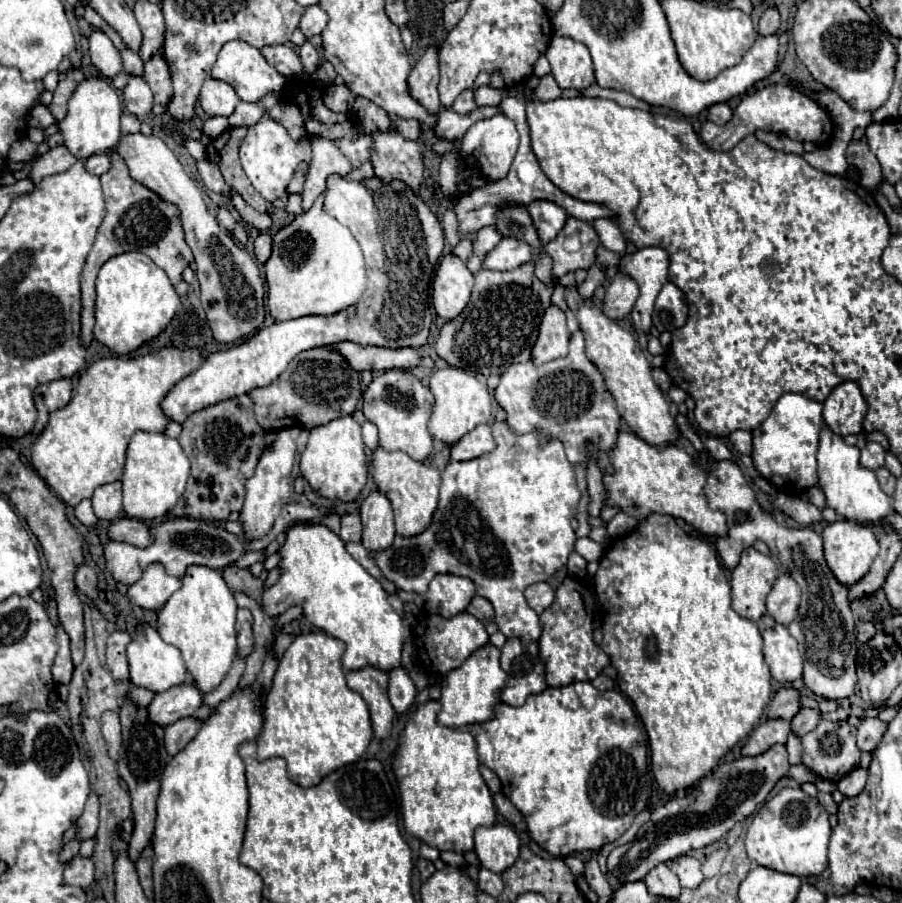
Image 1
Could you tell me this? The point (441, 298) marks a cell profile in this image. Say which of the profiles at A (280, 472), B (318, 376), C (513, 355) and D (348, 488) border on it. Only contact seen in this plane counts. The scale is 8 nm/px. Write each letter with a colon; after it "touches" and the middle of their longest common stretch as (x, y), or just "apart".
A: apart
B: apart
C: touches (466, 303)
D: apart

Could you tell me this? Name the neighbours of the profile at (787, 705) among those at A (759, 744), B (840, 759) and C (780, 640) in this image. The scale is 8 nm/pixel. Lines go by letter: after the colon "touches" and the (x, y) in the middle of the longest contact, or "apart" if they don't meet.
A: touches (778, 717)
B: apart
C: touches (786, 684)

